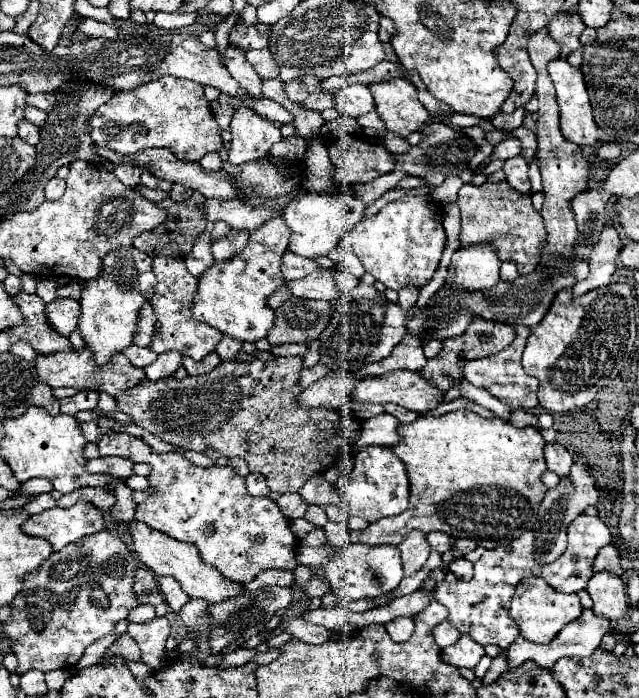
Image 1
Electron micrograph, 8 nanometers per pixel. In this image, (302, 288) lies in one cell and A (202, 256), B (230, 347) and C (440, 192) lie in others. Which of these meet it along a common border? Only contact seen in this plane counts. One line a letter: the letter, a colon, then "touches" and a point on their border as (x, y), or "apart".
A: apart
B: apart
C: apart

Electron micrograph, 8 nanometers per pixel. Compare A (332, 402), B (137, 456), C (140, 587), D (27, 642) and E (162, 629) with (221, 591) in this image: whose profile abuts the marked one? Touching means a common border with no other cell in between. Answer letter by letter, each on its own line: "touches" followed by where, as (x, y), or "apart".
A: apart
B: touches (192, 545)
C: touches (151, 570)
D: touches (136, 555)
E: apart

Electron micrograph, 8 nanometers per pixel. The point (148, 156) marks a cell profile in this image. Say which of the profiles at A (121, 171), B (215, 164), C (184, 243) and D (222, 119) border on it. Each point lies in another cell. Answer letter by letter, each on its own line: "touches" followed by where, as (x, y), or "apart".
A: touches (131, 164)
B: touches (208, 170)
C: touches (201, 193)
D: apart

